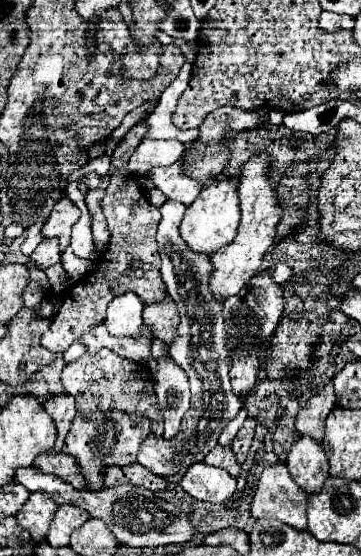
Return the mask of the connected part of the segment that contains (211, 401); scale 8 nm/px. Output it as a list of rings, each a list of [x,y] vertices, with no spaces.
[[[167,200],[161,208],[161,222],[157,228],[157,246],[161,256],[161,276],[167,292],[179,306],[181,322],[171,344],[171,356],[189,376],[191,382],[191,408],[181,422],[177,436],[165,440],[163,436],[149,434],[137,454],[137,462],[161,478],[183,474],[191,464],[203,462],[205,454],[217,446],[217,438],[227,426],[227,422],[243,406],[233,394],[229,384],[229,364],[227,364],[227,334],[223,320],[223,306],[215,300],[209,290],[209,276],[213,268],[211,256],[193,252],[179,236],[179,224],[185,212],[185,204],[177,200]]]

